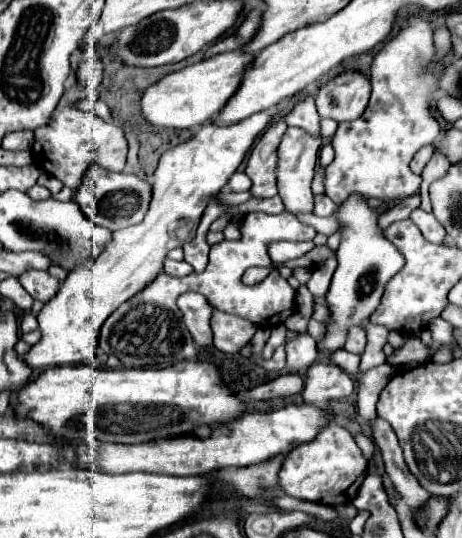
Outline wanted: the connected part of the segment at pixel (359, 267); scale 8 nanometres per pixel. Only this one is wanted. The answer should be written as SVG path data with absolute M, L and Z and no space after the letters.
M353 195L349 197L337 211L337 219L345 223L341 229L341 245L337 249L337 271L333 275L331 287L325 295L327 309L329 309L329 321L325 325L325 335L317 343L317 351L321 359L331 359L331 355L339 349L343 349L347 333L351 327L359 327L363 321L371 317L371 313L377 309L379 299L383 295L383 289L387 281L403 267L401 253L383 237L383 231L377 225L377 213L365 203L363 197Z

